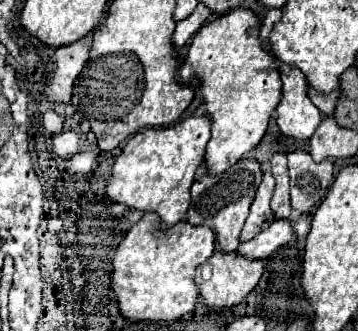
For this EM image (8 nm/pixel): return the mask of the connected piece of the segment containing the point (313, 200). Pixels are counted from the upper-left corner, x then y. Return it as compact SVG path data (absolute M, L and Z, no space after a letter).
M307 149L287 153L291 175L291 207L297 213L307 213L319 205L333 181L333 161L313 161Z

